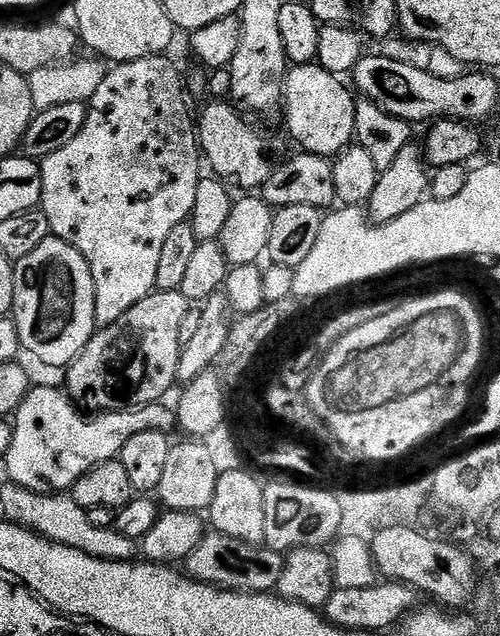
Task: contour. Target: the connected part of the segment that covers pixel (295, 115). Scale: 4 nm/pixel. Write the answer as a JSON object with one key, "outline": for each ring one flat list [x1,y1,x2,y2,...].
{"outline":[[317,64,291,65,282,85,281,109,286,110,286,130,294,137,295,147,305,153,333,159,355,141,356,94,341,77]]}

